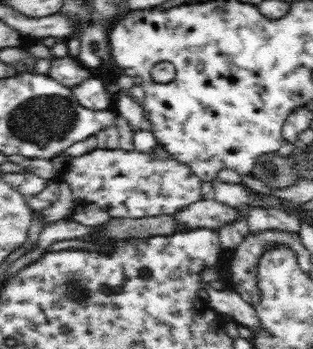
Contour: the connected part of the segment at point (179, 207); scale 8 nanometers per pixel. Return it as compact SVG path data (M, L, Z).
M95 149L83 156L77 156L70 162L70 169L63 179L69 184L75 204L87 206L97 204L98 207L107 211L111 218L143 219L145 217L175 215L185 210L189 204L199 202L201 197L202 180L189 168L178 160L163 160L151 153L138 151L123 151L120 149Z

